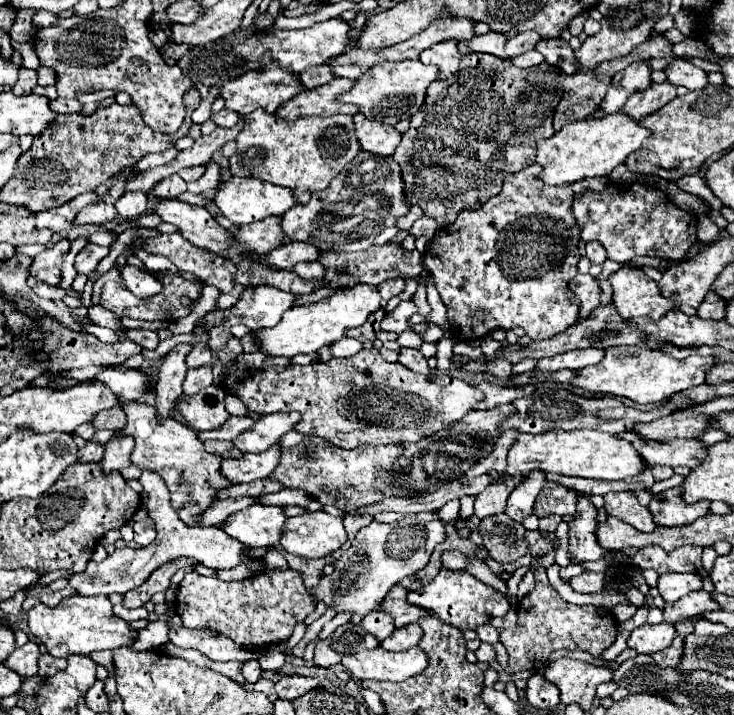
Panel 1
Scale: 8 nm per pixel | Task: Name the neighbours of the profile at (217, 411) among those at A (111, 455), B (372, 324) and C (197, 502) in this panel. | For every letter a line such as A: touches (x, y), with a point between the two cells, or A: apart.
A: apart
B: apart
C: touches (192, 427)

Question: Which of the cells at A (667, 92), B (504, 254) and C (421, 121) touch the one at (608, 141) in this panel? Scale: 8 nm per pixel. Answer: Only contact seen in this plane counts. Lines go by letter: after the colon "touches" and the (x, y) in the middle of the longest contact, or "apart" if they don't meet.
A: touches (629, 114)
B: touches (543, 180)
C: touches (538, 141)

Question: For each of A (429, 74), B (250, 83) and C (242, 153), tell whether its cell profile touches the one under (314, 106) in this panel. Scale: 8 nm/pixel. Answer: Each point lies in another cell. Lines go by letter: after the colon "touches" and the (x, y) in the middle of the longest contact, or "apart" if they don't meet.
A: touches (348, 102)
B: touches (289, 100)
C: touches (312, 115)

